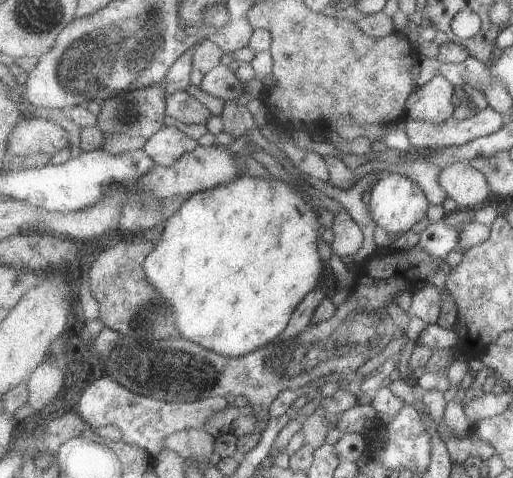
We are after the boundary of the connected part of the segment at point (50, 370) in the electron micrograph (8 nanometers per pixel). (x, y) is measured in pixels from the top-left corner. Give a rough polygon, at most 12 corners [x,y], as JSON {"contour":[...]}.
{"contour":[[48,358],[32,372],[29,404],[42,412],[66,384]]}

